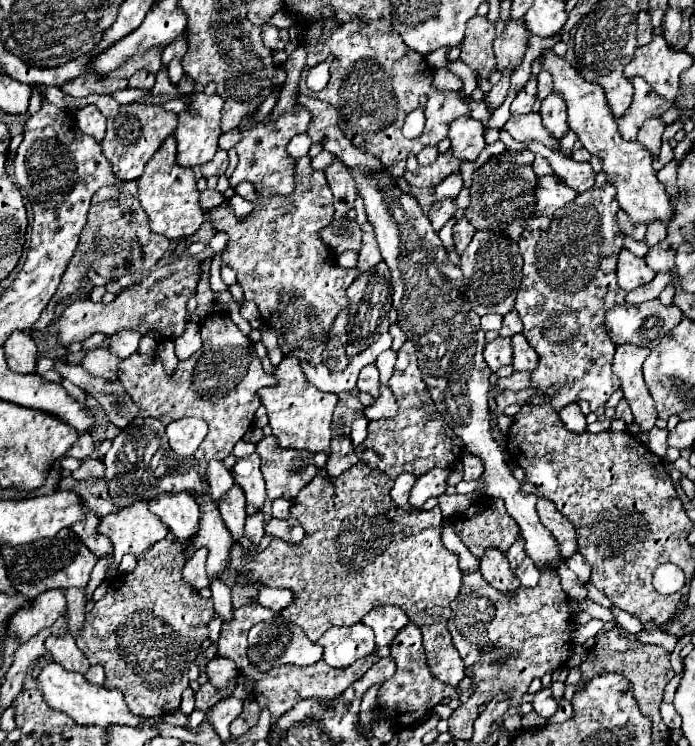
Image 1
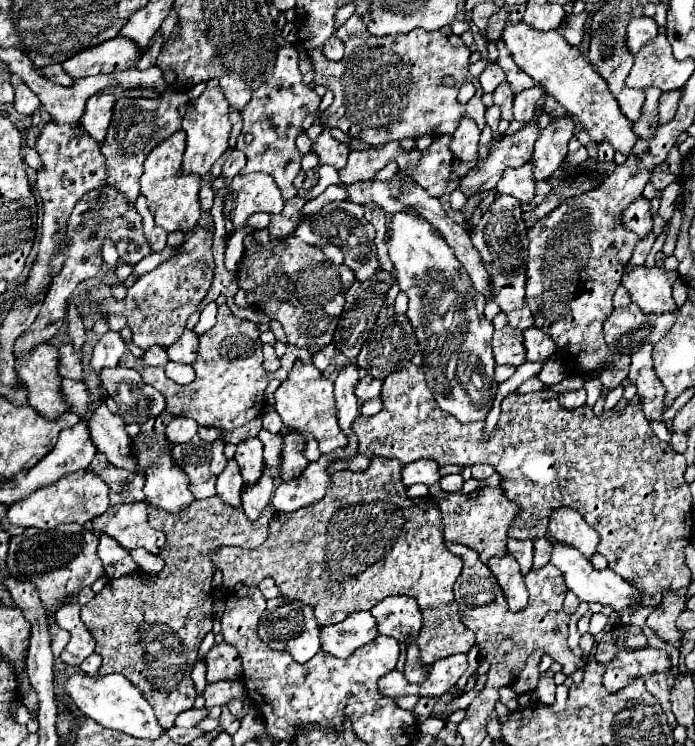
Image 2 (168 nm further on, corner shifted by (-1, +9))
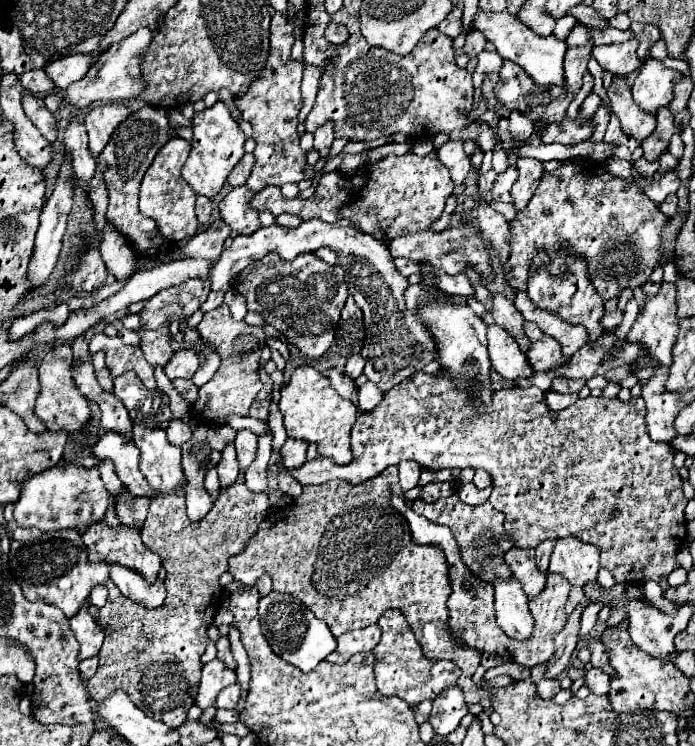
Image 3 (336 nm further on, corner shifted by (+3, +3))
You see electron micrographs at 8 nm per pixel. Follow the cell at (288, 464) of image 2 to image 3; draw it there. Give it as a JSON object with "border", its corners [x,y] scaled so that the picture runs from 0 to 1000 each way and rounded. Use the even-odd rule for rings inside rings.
{"border":[[[413,588],[410,597],[404,599],[404,615],[407,615],[407,623],[413,629],[427,629],[430,623],[439,621],[439,610],[442,610],[442,591],[436,588]]]}

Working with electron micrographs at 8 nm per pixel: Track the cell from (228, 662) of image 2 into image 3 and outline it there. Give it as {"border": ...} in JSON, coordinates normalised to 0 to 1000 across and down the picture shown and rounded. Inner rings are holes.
{"border":[[[318,854],[318,857],[312,859],[312,881],[315,881],[321,889],[327,889],[327,894],[332,894],[332,897],[341,894],[341,889],[338,889],[338,883],[335,883],[335,878],[332,878],[329,854]]]}

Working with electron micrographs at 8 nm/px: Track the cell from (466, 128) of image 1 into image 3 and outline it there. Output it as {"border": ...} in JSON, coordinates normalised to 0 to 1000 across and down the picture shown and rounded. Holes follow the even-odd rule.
{"border":[[[663,186],[643,189],[640,194],[635,194],[629,200],[629,208],[632,208],[632,216],[649,229],[652,245],[663,248],[669,243],[672,232],[678,229],[678,213],[666,202],[666,189]]]}

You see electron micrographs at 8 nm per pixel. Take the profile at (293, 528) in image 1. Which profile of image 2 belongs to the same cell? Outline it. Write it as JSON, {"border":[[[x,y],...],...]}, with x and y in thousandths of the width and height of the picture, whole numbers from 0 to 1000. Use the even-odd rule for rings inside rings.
{"border":[[[312,664],[292,672],[281,669],[278,677],[269,680],[269,690],[240,690],[240,685],[223,685],[217,680],[213,690],[217,706],[235,712],[239,718],[237,736],[229,741],[229,747],[237,752],[237,760],[223,771],[220,782],[214,782],[209,771],[194,771],[194,768],[160,776],[145,795],[140,795],[122,814],[117,814],[117,832],[140,859],[137,875],[148,881],[148,891],[140,905],[177,902],[217,942],[223,961],[235,977],[249,975],[252,961],[260,953],[275,950],[283,934],[281,918],[275,916],[275,899],[283,886],[283,870],[292,854],[306,840],[304,773],[309,763],[298,749],[301,739],[318,731],[373,733],[384,723],[387,696],[393,690],[396,690],[396,682],[384,677],[376,688],[376,696],[358,698],[350,690],[350,685],[338,685],[335,680],[327,680]]]}

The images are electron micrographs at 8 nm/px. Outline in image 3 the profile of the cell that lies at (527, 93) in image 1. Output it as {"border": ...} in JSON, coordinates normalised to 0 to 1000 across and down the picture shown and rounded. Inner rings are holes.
{"border":[[[735,151],[732,154],[732,178],[744,189],[758,189],[767,178],[767,165],[750,151]]]}

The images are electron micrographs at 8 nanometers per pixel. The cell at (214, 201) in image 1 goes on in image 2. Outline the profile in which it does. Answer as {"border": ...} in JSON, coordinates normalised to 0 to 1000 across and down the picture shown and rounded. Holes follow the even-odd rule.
{"border":[[[295,245],[295,248],[289,251],[289,256],[286,256],[286,269],[289,269],[289,280],[292,280],[292,283],[304,283],[306,269],[309,269],[309,256],[304,253],[301,245]]]}

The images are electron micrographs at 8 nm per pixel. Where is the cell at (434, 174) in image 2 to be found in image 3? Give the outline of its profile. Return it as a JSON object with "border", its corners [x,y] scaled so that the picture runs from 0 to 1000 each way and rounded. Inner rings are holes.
{"border":[[[626,202],[612,210],[603,210],[597,205],[580,210],[557,208],[542,218],[525,218],[511,235],[505,232],[494,237],[488,229],[462,235],[456,256],[445,267],[407,267],[401,251],[384,251],[364,264],[361,277],[373,283],[387,280],[393,288],[419,286],[436,296],[447,291],[459,291],[471,299],[499,294],[505,302],[511,302],[511,307],[531,312],[548,326],[560,326],[574,315],[597,312],[626,299],[635,291],[640,269],[652,259],[652,251],[655,248],[649,243],[646,227],[632,216]]]}

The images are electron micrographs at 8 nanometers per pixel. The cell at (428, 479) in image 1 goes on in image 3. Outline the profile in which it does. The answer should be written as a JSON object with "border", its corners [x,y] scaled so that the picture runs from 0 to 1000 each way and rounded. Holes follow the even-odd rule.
{"border":[[[577,618],[574,621],[574,647],[577,647],[577,655],[580,658],[588,658],[600,650],[603,645],[603,623],[597,623],[597,618]]]}

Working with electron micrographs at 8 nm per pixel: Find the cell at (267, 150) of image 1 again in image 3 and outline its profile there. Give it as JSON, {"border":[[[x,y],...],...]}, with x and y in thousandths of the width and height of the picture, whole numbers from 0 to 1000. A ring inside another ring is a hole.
{"border":[[[396,17],[390,25],[390,66],[381,90],[373,103],[358,114],[353,127],[341,127],[338,141],[344,143],[350,160],[364,168],[364,186],[370,189],[367,224],[361,237],[355,240],[355,251],[373,256],[387,248],[404,251],[407,245],[430,245],[450,235],[447,221],[442,218],[442,205],[430,197],[427,178],[427,154],[436,143],[433,130],[433,106],[436,106],[436,82],[419,79],[419,63],[424,58],[422,50],[422,25],[413,17]]]}

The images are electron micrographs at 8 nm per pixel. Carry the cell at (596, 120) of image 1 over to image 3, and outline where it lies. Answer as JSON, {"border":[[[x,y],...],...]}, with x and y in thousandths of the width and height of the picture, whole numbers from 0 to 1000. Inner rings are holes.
{"border":[[[689,12],[681,20],[678,36],[692,42],[701,50],[701,55],[706,55],[715,63],[715,71],[721,76],[750,87],[758,95],[758,101],[764,106],[770,106],[770,111],[776,111],[776,114],[810,114],[810,76],[813,76],[816,60],[810,55],[804,55],[799,47],[790,47],[790,50],[770,47],[758,34],[753,34],[729,12],[718,15],[718,17]]]}

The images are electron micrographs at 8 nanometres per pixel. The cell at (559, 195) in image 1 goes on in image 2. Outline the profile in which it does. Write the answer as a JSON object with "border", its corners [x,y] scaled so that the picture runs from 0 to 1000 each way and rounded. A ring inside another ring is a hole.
{"border":[[[755,218],[744,227],[729,227],[721,235],[718,248],[712,251],[721,261],[738,261],[750,272],[764,272],[770,264],[773,243],[767,240],[767,224],[764,218]]]}

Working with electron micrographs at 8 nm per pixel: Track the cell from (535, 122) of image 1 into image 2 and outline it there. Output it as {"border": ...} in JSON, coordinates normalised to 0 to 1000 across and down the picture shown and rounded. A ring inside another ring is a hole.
{"border":[[[732,111],[718,114],[718,117],[712,119],[709,130],[712,130],[712,141],[721,143],[721,160],[738,162],[738,151],[735,151],[735,146],[738,146],[738,122],[735,122]]]}

